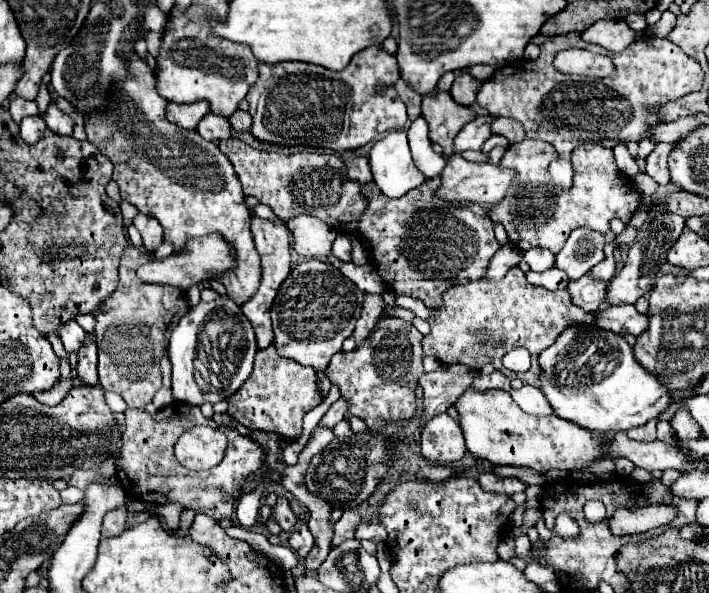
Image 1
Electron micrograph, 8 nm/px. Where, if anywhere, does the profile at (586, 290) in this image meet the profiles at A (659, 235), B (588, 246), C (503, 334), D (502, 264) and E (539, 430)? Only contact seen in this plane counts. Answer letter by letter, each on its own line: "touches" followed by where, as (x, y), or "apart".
A: touches (606, 295)
B: touches (577, 278)
C: touches (578, 305)
D: apart
E: apart

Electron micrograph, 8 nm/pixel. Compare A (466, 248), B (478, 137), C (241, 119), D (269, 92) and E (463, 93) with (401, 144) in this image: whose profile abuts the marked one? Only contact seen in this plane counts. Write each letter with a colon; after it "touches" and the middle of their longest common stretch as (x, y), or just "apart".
A: touches (398, 197)
B: apart
C: apart
D: touches (387, 132)
E: apart

